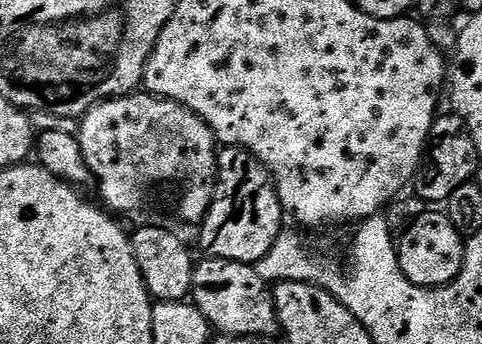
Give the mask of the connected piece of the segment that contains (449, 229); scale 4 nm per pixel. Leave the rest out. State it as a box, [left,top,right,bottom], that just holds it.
[396,209,466,287]

